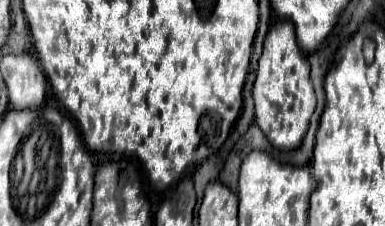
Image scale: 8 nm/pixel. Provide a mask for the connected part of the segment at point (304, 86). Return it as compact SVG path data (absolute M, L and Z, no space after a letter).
M277 20L271 24L263 54L257 66L257 78L253 84L255 102L255 122L275 148L295 150L309 128L311 114L315 112L315 92L309 78L307 56L295 42L295 26L289 20Z

